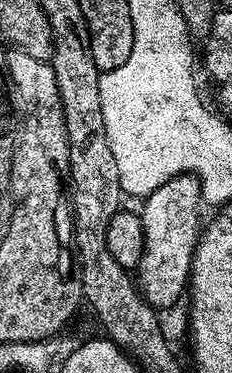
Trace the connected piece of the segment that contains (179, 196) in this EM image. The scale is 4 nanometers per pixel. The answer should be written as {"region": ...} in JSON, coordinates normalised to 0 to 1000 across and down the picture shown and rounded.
{"region":[[[780,466],[724,483],[724,493],[659,501],[616,542],[629,544],[603,555],[603,571],[621,654],[586,716],[586,753],[634,815],[685,836],[711,836],[780,799],[789,807],[810,777],[819,710],[875,592],[871,507],[832,466]]]}

